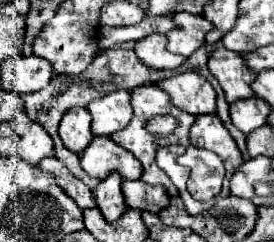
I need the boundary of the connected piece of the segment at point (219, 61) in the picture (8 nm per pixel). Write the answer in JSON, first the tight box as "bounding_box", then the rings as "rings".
{"bounding_box":[208,48,256,102],"rings":[[[218,48],[210,52],[208,68],[218,80],[220,88],[228,102],[236,102],[242,98],[252,98],[254,92],[250,88],[256,74],[246,66],[246,60],[240,52],[232,52],[228,48]]]}

